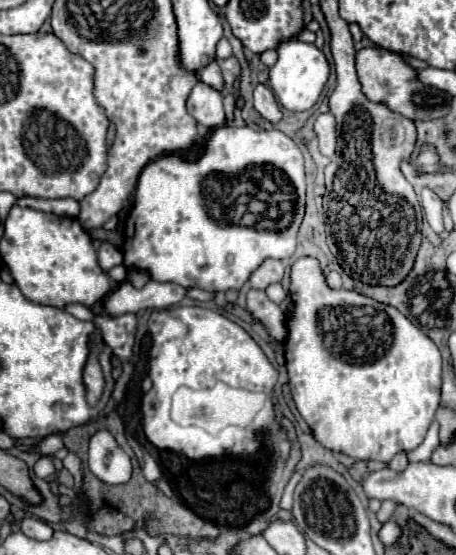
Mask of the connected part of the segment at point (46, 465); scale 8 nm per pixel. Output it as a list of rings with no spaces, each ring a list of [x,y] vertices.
[[[41,457],[37,463],[35,463],[35,475],[45,479],[47,475],[51,475],[55,469],[53,469],[53,461],[49,457]]]

